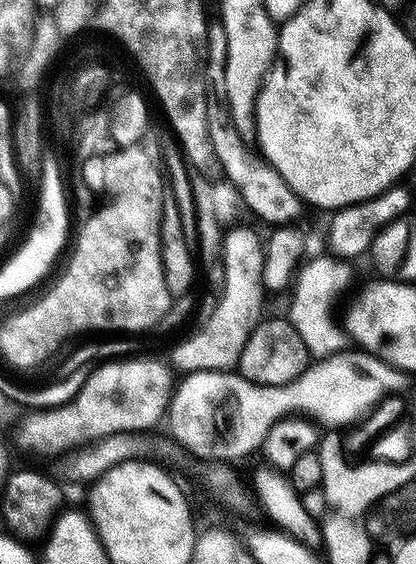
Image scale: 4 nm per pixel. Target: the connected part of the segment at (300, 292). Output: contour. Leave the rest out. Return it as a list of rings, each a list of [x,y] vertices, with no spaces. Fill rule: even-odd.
[[[332,254],[311,258],[299,269],[292,291],[294,294],[290,302],[290,312],[286,314],[287,319],[298,334],[302,342],[306,343],[309,355],[313,359],[324,359],[327,356],[335,355],[345,349],[344,342],[348,340],[345,331],[336,324],[332,316],[334,301],[345,290],[350,280],[351,266],[345,259]]]

